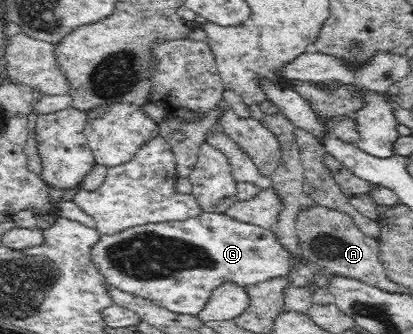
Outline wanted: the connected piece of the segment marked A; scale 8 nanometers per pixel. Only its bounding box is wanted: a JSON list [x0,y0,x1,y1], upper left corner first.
[295,205,397,291]

